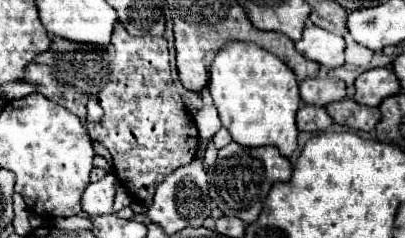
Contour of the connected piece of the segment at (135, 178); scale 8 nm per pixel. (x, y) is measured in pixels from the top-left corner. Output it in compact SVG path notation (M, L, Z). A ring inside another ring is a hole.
M116 22L106 48L80 44L66 38L52 38L52 46L38 54L24 72L24 82L36 84L38 92L80 118L86 134L98 140L112 154L116 178L130 190L134 200L150 206L156 186L178 166L194 160L198 130L184 106L168 64L168 44L162 36L130 36ZM78 82L106 82L98 94L78 90ZM56 84L56 86L54 86ZM96 100L104 116L100 122L86 120L86 104Z

